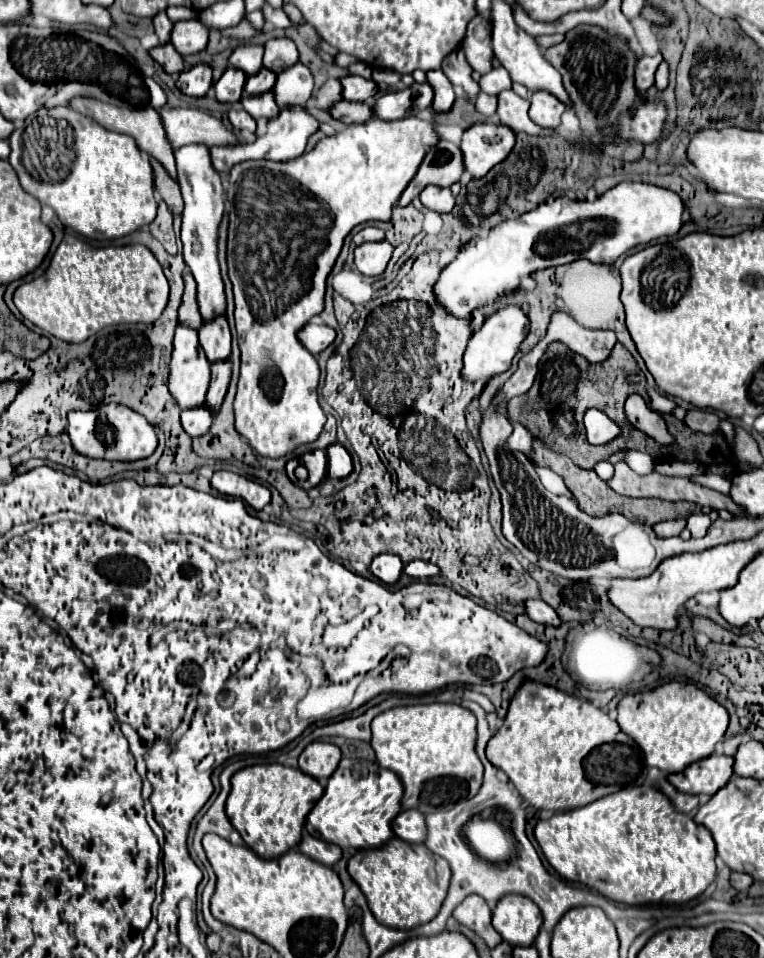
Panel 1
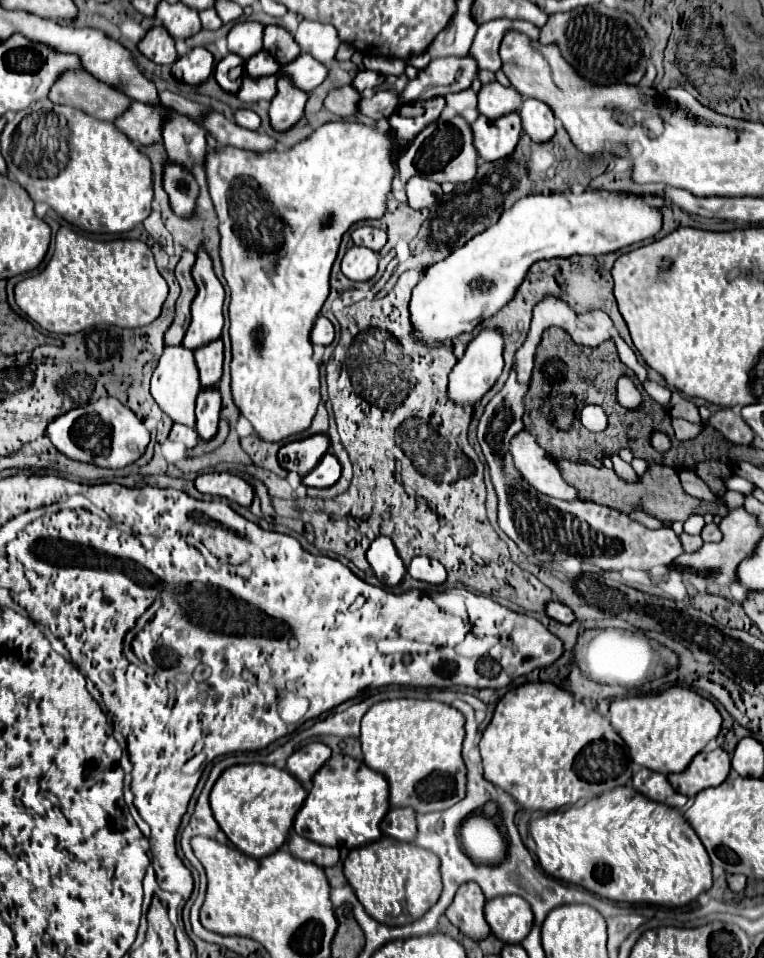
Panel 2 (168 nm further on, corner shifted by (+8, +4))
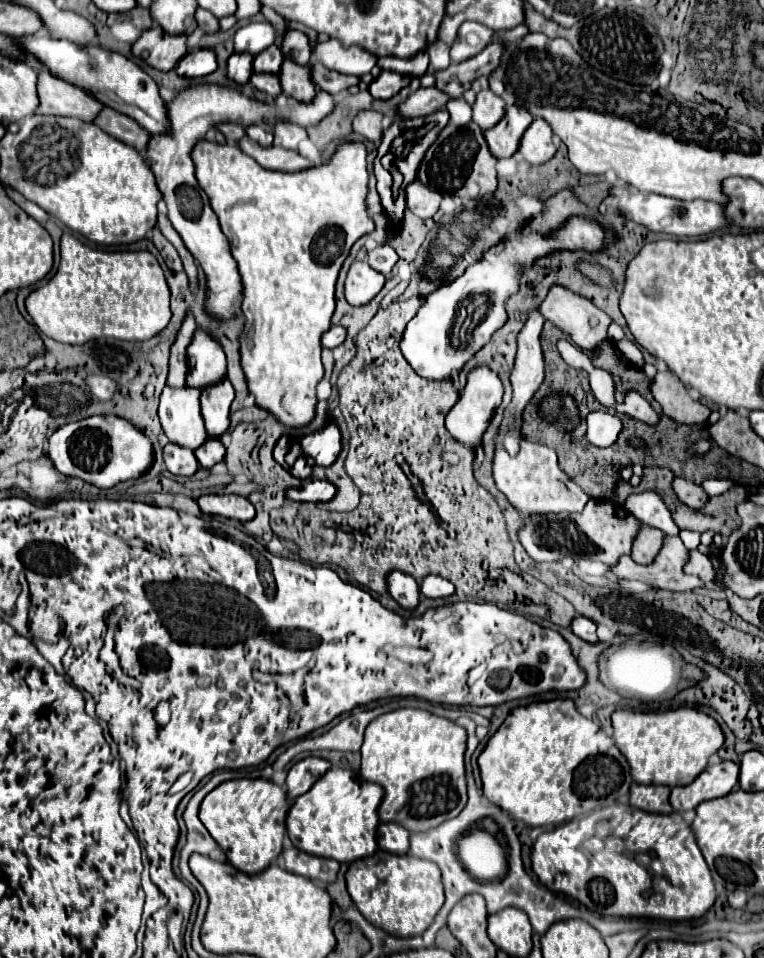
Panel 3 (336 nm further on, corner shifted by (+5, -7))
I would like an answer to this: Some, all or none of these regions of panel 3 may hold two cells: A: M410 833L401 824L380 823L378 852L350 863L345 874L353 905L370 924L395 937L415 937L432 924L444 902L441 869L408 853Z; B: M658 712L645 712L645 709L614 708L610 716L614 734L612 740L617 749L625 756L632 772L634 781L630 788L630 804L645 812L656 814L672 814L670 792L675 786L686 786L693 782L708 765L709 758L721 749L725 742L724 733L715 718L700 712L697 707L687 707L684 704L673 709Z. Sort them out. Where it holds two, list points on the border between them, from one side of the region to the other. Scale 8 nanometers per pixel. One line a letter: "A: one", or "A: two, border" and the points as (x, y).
A: two, border (379, 849), (392, 853), (407, 853)
B: two, border (634, 783), (660, 783), (670, 789)

